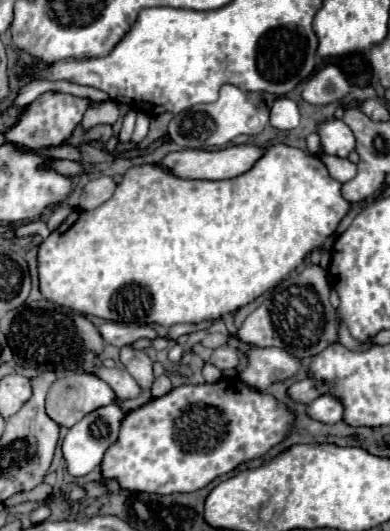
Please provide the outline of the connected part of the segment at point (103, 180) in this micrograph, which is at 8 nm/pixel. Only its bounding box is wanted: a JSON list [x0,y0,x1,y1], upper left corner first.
[79,176,117,210]

